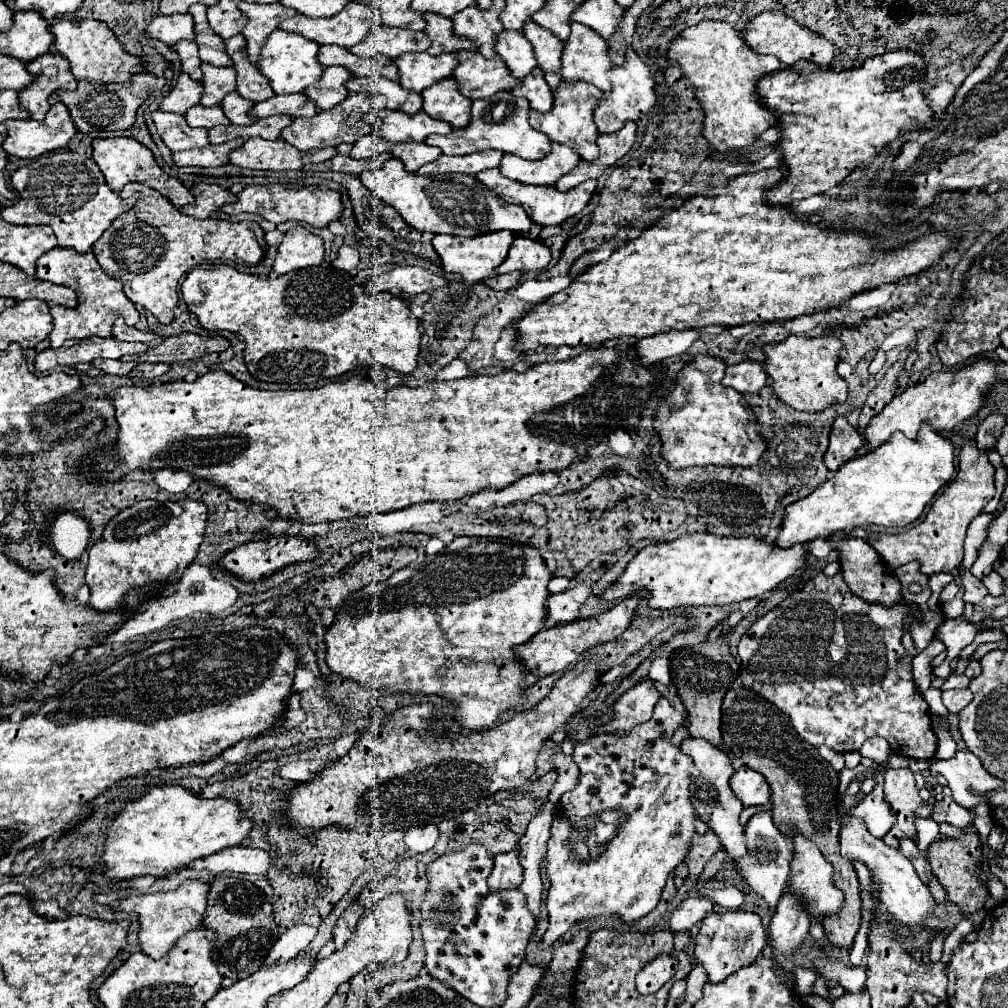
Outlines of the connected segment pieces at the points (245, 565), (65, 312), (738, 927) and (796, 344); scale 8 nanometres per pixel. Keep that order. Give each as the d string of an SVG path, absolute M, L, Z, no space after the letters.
M268 537L268 539L260 539L260 541L250 541L246 545L238 545L236 549L228 551L222 557L222 567L232 571L234 575L242 577L244 581L258 581L290 563L310 561L316 557L318 557L318 551L316 551L314 543L310 543L302 537Z
M56 247L38 259L36 277L44 279L44 281L54 281L54 283L66 285L78 295L78 305L74 309L66 309L66 307L50 309L50 313L54 317L54 327L50 333L52 347L62 347L62 343L68 339L84 339L84 337L92 337L92 335L112 337L112 325L114 325L116 317L124 317L126 325L138 323L138 311L136 311L134 303L124 295L122 283L108 277L104 273L104 269L100 269L92 251L76 253L72 249Z
M742 909L720 911L712 913L702 921L694 937L694 961L704 965L708 979L712 979L712 983L720 983L722 979L732 975L732 971L738 971L740 967L754 963L764 947L766 947L766 929L762 925L760 915Z
M790 335L782 343L766 345L766 373L772 377L774 393L786 405L796 411L816 413L824 411L830 405L844 403L848 395L848 383L836 373L836 365L840 363L842 343L834 337L802 337Z

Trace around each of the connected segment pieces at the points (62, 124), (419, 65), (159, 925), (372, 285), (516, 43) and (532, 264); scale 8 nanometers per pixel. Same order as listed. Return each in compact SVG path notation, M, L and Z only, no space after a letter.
M56 103L46 113L44 121L8 121L8 135L2 147L8 155L16 155L20 159L36 159L46 151L64 149L74 137L74 133L76 127L70 119L68 107L64 103Z
M408 53L400 55L396 65L400 69L400 85L422 93L422 89L430 87L432 83L454 77L458 59L456 53L442 53L438 57L432 57L430 53Z
M198 879L194 881L184 881L176 891L166 891L166 893L152 893L152 895L130 895L120 901L118 907L122 911L136 911L140 917L140 949L150 955L152 959L164 957L176 941L186 935L188 931L194 931L202 925L204 913L206 913L206 895L210 891L208 883L202 883Z
M396 267L388 273L382 273L370 279L364 289L366 293L382 293L382 291L404 291L404 293L432 293L434 289L446 285L444 277L434 275L424 267Z
M516 31L500 33L500 39L496 41L496 53L504 59L512 75L516 75L518 79L530 75L530 71L538 65L532 43L522 33L516 35Z
M516 235L506 261L500 265L500 273L510 271L542 271L550 263L550 249L540 239Z

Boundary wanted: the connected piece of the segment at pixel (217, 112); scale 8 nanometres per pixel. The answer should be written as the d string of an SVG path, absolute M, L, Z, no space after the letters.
M204 105L190 107L184 117L190 127L204 127L204 129L212 129L216 125L228 123L228 117L224 115L220 105L216 105L216 107L204 107Z

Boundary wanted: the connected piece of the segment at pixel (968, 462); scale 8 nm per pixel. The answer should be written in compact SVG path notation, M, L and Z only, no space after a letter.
M966 441L960 451L960 465L956 477L952 479L950 487L946 487L936 497L924 521L902 533L870 533L868 543L884 559L886 573L910 561L918 561L920 573L924 575L932 575L938 571L950 573L962 563L962 545L968 523L986 507L986 503L992 497L994 497L994 467L990 465L988 457L976 449L974 443Z

